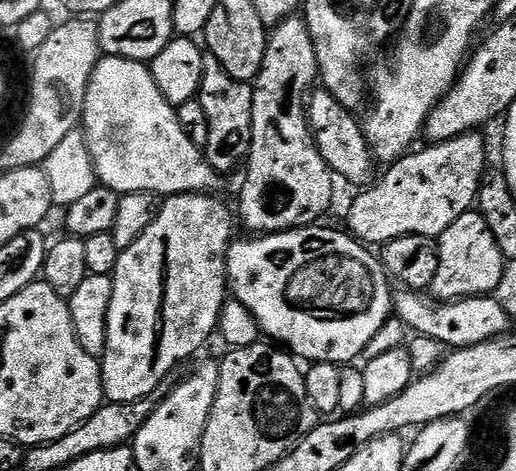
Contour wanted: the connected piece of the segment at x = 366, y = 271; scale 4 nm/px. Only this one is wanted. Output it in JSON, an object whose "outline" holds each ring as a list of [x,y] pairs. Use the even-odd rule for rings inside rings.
{"outline":[[[323,225],[299,226],[296,230],[243,236],[247,238],[232,241],[227,250],[227,284],[234,301],[249,308],[260,331],[266,337],[268,334],[272,343],[290,351],[296,359],[307,364],[351,364],[362,359],[365,344],[369,344],[381,324],[392,317],[393,286],[382,261],[376,255],[374,258],[371,255],[374,253],[364,243],[342,229],[330,230]]]}

